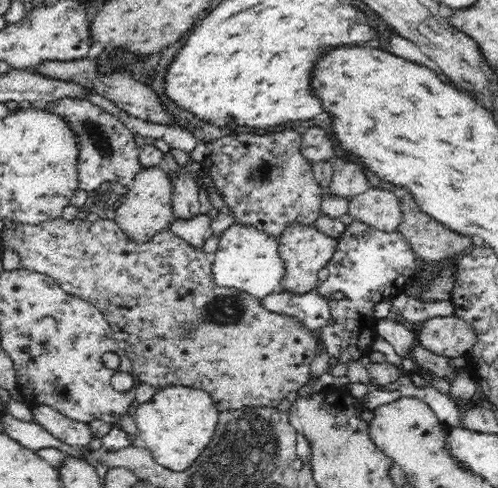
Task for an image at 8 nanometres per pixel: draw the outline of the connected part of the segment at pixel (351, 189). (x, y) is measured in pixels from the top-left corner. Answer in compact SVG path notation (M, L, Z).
M335 157L333 160L333 176L328 189L323 189L328 195L344 196L351 198L366 192L371 184L360 163Z

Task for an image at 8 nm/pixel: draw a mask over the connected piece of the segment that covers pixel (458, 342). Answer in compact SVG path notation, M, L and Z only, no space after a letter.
M454 315L426 320L416 336L424 348L447 359L464 357L477 342L477 333Z

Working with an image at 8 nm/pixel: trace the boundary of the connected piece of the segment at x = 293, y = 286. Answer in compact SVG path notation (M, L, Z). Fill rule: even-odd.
M292 223L278 236L278 251L284 259L284 278L280 280L280 290L304 295L319 286L319 272L334 256L337 239L322 233L314 224L312 227Z

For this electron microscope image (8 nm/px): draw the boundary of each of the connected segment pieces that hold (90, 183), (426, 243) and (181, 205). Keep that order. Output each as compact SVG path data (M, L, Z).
M62 98L62 100L58 100L58 102L50 102L54 104L50 111L52 113L56 113L56 115L60 117L64 117L67 120L66 125L68 127L72 127L72 131L75 133L77 137L76 141L78 141L78 162L76 162L77 173L78 173L78 186L80 189L85 190L86 192L91 190L104 190L106 186L111 183L120 182L124 186L130 186L133 181L134 176L138 174L144 166L140 165L140 160L138 159L138 154L140 154L139 147L136 145L134 141L134 136L131 130L117 117L113 114L110 114L106 110L102 109L100 106L92 104L92 102L88 101L88 99L82 100L81 98Z
M410 192L400 199L400 209L402 220L396 230L410 243L416 257L426 262L440 262L459 254L472 243L469 236L458 234L426 215Z
M167 151L158 166L170 173L174 172L172 181L172 214L176 219L189 219L200 214L200 196L197 180L204 174L202 165L192 161L180 167L174 157Z

